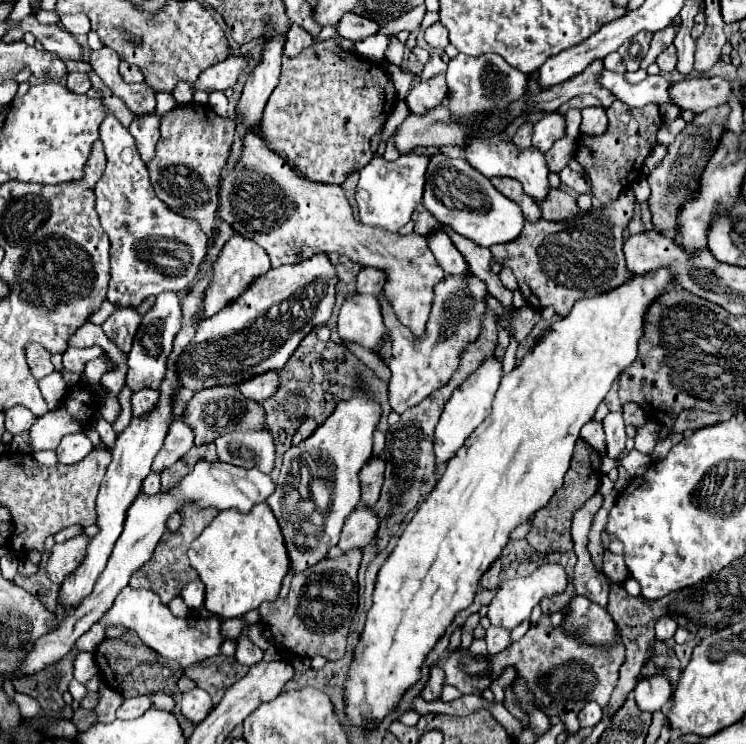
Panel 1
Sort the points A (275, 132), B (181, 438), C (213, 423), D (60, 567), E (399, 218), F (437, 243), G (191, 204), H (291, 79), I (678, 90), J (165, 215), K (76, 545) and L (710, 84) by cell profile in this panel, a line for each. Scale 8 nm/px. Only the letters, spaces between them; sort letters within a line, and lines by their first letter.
A H
B
C
D K
E
F
G
I L
J

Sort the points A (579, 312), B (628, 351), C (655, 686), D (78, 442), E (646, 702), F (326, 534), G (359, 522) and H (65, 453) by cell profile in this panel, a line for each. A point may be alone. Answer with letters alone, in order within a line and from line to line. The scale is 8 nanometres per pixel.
A B
C E
D H
F
G

